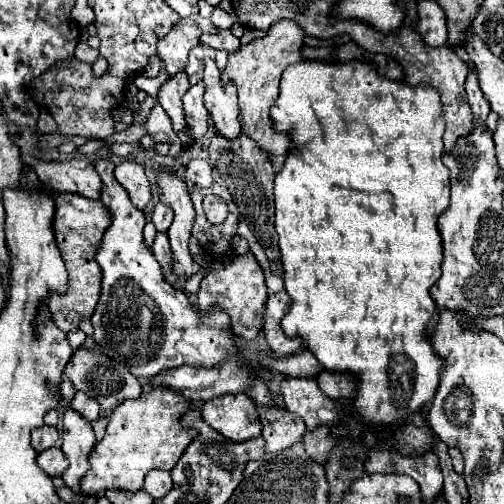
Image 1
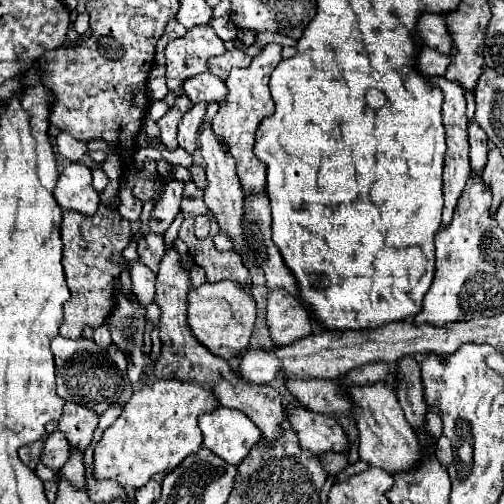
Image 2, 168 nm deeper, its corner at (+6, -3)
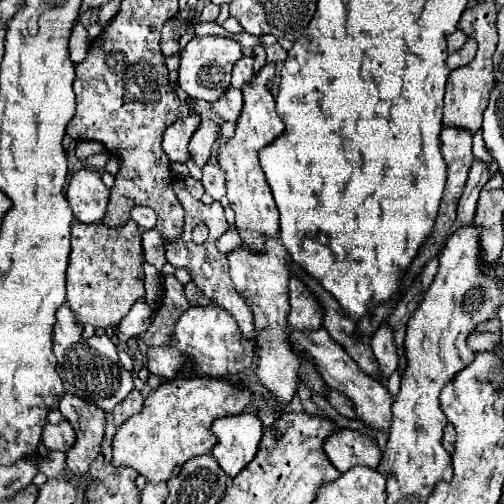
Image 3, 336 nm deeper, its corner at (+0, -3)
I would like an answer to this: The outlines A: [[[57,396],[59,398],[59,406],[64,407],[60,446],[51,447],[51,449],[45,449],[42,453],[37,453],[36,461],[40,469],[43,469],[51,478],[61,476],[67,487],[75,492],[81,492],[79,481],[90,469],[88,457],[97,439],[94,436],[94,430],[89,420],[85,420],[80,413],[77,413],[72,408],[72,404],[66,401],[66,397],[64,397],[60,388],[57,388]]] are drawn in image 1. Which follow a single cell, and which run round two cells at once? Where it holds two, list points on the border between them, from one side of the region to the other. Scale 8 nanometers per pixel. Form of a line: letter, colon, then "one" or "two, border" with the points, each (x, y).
A: two, border (60, 446), (68, 462), (68, 466), (60, 475)

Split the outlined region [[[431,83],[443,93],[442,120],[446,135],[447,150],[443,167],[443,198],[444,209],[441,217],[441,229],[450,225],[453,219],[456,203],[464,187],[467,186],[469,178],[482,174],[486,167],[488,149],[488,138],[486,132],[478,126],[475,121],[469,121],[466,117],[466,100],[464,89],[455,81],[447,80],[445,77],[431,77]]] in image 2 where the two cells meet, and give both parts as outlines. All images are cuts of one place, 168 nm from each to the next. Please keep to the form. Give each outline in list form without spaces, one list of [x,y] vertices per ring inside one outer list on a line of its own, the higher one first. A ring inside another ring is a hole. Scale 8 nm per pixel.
[[[431,77],[431,83],[443,93],[442,120],[446,135],[447,150],[443,167],[443,198],[444,209],[441,217],[441,229],[450,225],[453,219],[456,203],[464,187],[471,178],[471,166],[469,159],[469,119],[466,117],[466,100],[464,89],[455,81],[447,80],[445,77]]]
[[[469,121],[469,159],[471,166],[471,177],[482,174],[486,167],[488,149],[488,138],[486,132],[478,126],[475,121]]]

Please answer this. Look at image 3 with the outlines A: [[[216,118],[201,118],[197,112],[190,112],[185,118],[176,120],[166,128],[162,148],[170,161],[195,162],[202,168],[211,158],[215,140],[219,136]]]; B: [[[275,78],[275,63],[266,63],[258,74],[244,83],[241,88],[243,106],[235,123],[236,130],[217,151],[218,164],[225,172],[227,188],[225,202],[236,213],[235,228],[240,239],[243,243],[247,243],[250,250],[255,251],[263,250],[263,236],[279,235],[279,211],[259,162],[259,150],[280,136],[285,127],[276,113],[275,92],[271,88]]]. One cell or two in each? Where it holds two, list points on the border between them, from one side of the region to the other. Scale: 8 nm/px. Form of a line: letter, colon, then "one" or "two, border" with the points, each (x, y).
A: two, border (201, 118), (200, 123), (192, 132), (187, 145), (190, 160)
B: one

